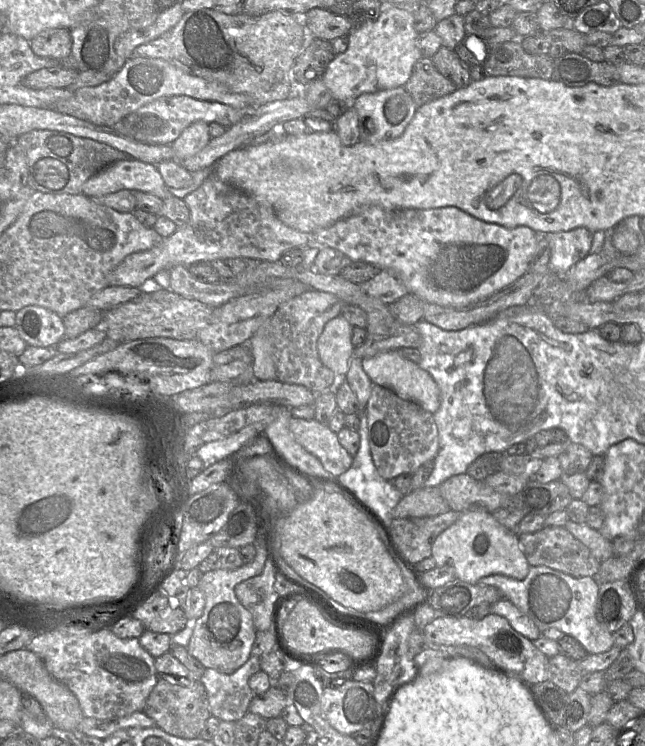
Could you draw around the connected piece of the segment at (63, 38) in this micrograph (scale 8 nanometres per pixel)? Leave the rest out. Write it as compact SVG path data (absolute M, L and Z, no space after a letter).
M68 28L45 30L30 41L32 51L40 57L64 59L71 54L72 39Z

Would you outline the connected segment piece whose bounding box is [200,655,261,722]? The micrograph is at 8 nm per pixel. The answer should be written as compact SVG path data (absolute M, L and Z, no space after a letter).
M255 655L231 674L206 668L200 682L207 693L210 713L219 720L236 722L241 719L254 697L248 680L260 670L260 657Z

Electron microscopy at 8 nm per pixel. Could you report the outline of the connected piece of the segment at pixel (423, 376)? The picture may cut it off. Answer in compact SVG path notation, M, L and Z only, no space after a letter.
M398 350L380 352L372 357L363 358L361 364L373 384L392 390L400 398L419 405L431 414L439 409L440 389L433 377L417 363L404 358Z

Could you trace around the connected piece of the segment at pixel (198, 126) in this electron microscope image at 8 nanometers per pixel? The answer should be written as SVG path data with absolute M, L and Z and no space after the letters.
M196 121L185 128L171 144L174 160L181 161L200 152L211 139L209 125L203 121Z

